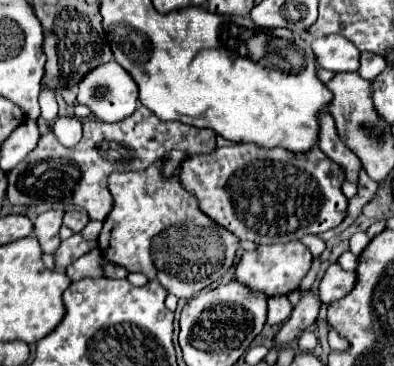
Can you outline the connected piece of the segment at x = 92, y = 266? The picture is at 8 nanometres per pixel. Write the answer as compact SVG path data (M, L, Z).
M94 248L94 252L86 252L84 256L80 256L80 260L72 262L66 268L66 274L70 280L82 280L82 278L98 278L102 276L102 256L100 252Z

